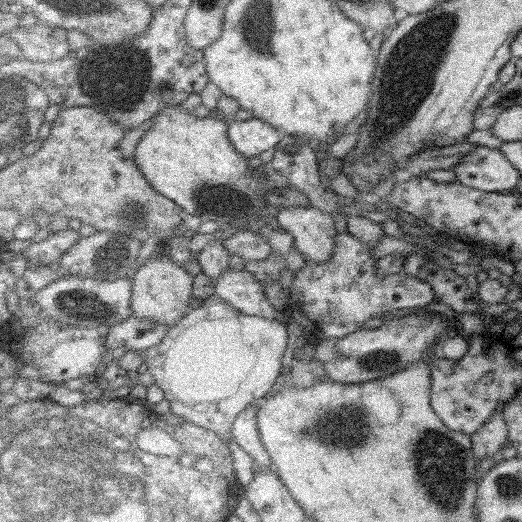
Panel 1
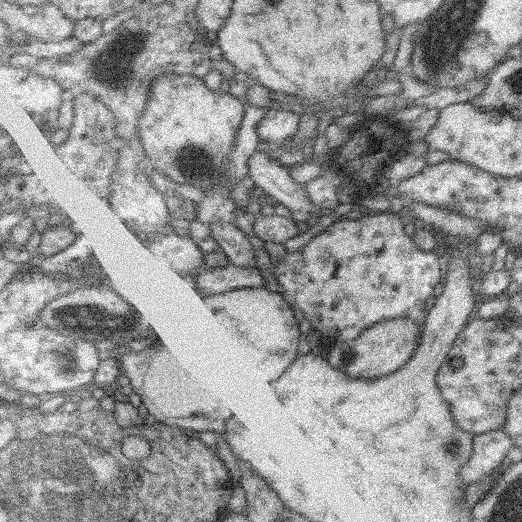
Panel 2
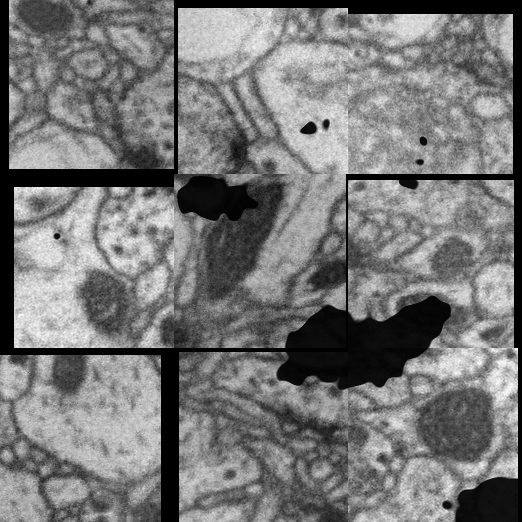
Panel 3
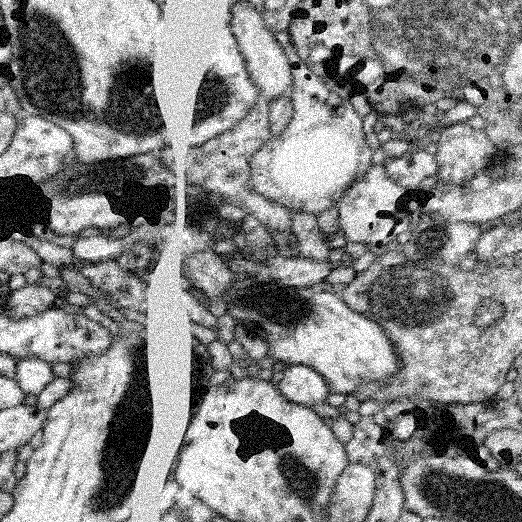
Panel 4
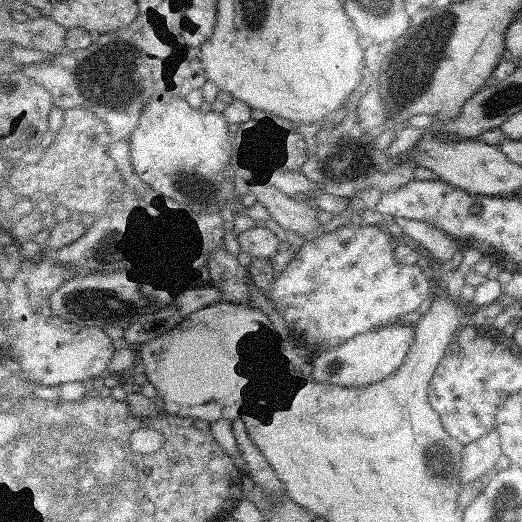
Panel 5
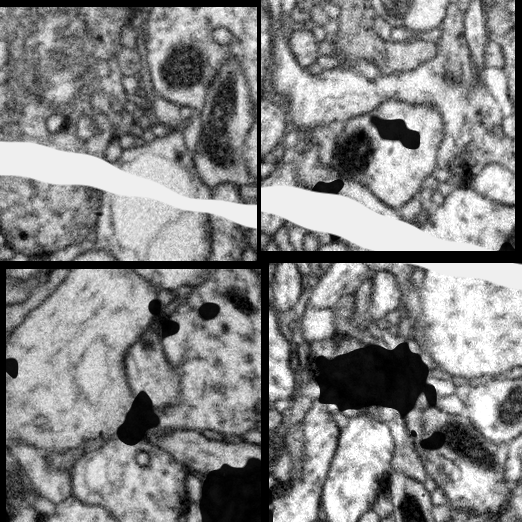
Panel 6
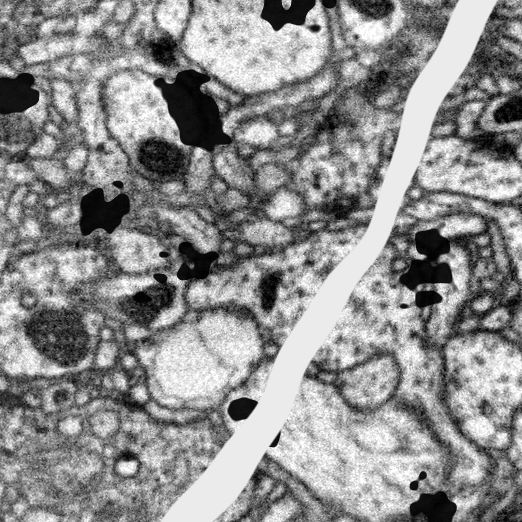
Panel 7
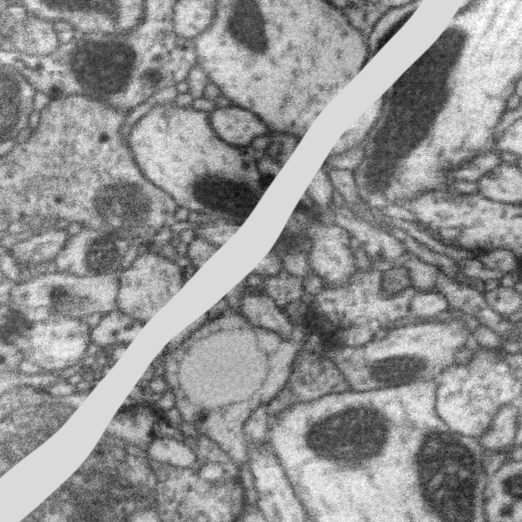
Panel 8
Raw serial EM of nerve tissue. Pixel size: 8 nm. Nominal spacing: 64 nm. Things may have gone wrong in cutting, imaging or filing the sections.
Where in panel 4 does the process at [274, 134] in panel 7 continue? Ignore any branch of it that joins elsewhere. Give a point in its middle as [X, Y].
[300, 383]

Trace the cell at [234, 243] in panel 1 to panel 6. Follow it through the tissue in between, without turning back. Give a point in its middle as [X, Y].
[287, 285]

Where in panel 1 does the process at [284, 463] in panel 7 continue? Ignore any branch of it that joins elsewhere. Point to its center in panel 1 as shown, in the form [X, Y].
[372, 463]

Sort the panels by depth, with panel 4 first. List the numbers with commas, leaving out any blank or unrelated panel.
4, 8, 1, 3, 5, 2, 6, 7

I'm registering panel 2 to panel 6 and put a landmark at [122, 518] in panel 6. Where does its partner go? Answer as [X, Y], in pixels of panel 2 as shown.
[518, 382]

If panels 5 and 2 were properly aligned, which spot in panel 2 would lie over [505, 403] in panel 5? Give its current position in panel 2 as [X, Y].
[516, 393]

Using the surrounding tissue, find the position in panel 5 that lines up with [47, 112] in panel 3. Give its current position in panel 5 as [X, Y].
[213, 292]

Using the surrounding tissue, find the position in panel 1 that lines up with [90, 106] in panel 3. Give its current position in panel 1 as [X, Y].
[256, 286]

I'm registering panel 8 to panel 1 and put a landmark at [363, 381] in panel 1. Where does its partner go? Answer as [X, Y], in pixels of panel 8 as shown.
[373, 389]

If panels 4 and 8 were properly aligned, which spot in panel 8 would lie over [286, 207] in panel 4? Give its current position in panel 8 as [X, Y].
[255, 327]

